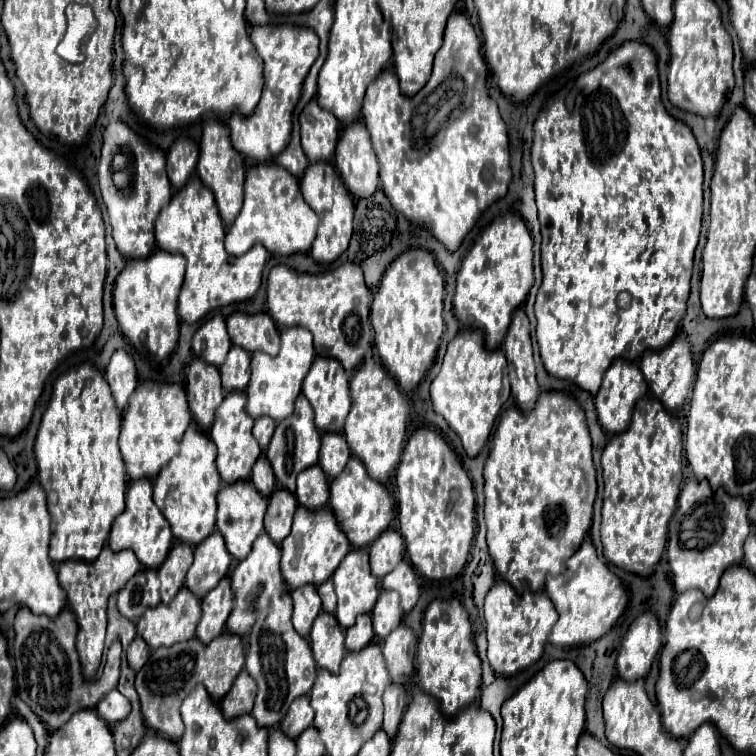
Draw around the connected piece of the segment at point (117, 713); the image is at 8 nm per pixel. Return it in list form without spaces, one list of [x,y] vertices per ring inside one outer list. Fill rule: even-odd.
[[[110,691],[96,707],[100,719],[104,719],[110,727],[114,727],[116,723],[120,723],[122,719],[126,719],[126,715],[130,713],[130,701],[120,693],[120,691]]]

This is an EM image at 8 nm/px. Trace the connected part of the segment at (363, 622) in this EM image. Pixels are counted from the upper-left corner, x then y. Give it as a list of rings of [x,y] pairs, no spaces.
[[[360,615],[358,621],[346,629],[346,651],[360,651],[364,649],[370,641],[374,639],[374,631],[372,631],[372,619],[370,615]]]

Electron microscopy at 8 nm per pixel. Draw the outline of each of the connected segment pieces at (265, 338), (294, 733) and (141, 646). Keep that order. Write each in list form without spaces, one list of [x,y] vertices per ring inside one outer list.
[[[232,313],[226,319],[230,341],[248,353],[262,351],[270,357],[276,357],[280,351],[280,333],[270,315],[244,315]]]
[[[300,697],[294,699],[294,703],[290,705],[286,717],[280,723],[280,729],[290,737],[290,739],[298,739],[302,731],[306,731],[312,725],[314,719],[314,711],[310,705],[308,697]]]
[[[136,637],[128,647],[128,665],[134,671],[140,671],[142,665],[148,661],[148,657],[150,657],[150,647],[144,643],[144,639]]]

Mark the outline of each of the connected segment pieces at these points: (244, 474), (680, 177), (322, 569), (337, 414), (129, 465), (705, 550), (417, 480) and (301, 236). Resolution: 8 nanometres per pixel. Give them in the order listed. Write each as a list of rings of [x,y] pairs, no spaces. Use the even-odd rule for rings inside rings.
[[[232,391],[226,393],[224,403],[220,405],[216,423],[212,425],[210,431],[210,439],[216,445],[216,465],[220,471],[220,477],[224,483],[236,483],[236,481],[246,481],[250,479],[252,473],[252,465],[258,461],[258,457],[262,455],[260,445],[256,443],[254,435],[252,435],[252,427],[254,427],[254,419],[248,415],[246,411],[246,395],[240,391]]]
[[[626,41],[616,51],[612,51],[604,63],[600,63],[592,71],[578,77],[572,85],[572,101],[566,101],[564,93],[558,93],[546,107],[540,111],[534,123],[534,145],[532,145],[532,165],[534,165],[534,189],[536,189],[536,205],[542,225],[542,287],[536,297],[536,337],[540,345],[540,357],[546,371],[552,377],[566,379],[576,383],[580,389],[596,395],[602,383],[602,375],[608,369],[612,359],[638,361],[646,349],[660,349],[672,343],[678,335],[678,327],[682,317],[686,315],[688,297],[690,297],[690,281],[692,281],[692,263],[694,249],[700,239],[702,229],[702,159],[698,143],[688,129],[688,125],[678,123],[670,117],[660,101],[660,81],[656,69],[656,55],[648,45],[638,41]],[[622,293],[630,295],[628,307],[618,305],[618,297]]]
[[[298,507],[294,515],[294,525],[280,545],[282,549],[282,571],[284,581],[290,589],[298,589],[302,585],[322,585],[332,577],[340,561],[348,553],[348,539],[344,539],[344,533],[340,527],[336,527],[336,519],[332,519],[332,511],[324,507],[324,511],[308,511],[306,507]]]
[[[316,357],[304,383],[302,393],[310,401],[314,409],[314,425],[320,433],[340,433],[344,429],[344,419],[350,411],[350,395],[348,395],[350,375],[336,363],[332,357]]]
[[[142,381],[140,387],[136,387],[136,395],[132,395],[132,403],[128,403],[128,411],[124,411],[122,419],[122,433],[120,433],[120,451],[126,463],[126,475],[132,481],[138,479],[154,479],[160,469],[172,461],[178,453],[178,445],[182,441],[182,435],[186,427],[190,425],[192,415],[188,411],[188,399],[184,395],[184,389],[180,385],[162,385],[154,381]]]
[[[690,477],[678,497],[678,509],[668,531],[666,557],[676,593],[700,589],[706,597],[712,597],[724,569],[742,563],[742,545],[750,529],[752,521],[748,519],[748,503],[744,499],[730,497],[724,489],[712,491],[708,483]]]
[[[418,429],[406,443],[396,469],[398,521],[414,569],[430,579],[456,577],[468,561],[474,537],[474,489],[446,441],[430,429]]]
[[[260,163],[250,167],[246,173],[244,205],[232,227],[228,227],[226,251],[228,255],[240,257],[260,243],[268,253],[276,255],[308,253],[316,237],[316,227],[316,213],[304,203],[298,179],[292,179],[292,175],[288,175],[288,171],[276,163]]]

